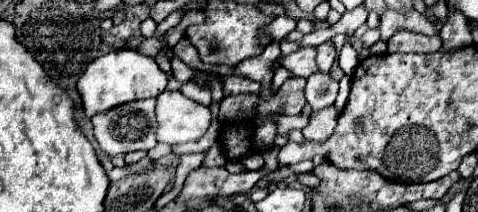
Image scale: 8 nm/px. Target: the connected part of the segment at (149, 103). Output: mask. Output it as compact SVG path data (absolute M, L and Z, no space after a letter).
M142 99L120 105L118 109L108 111L106 115L96 115L92 119L92 125L96 141L100 143L102 151L110 157L116 157L116 155L126 155L130 151L152 149L156 145L156 127L158 127L158 123L154 123L154 103L156 99Z

